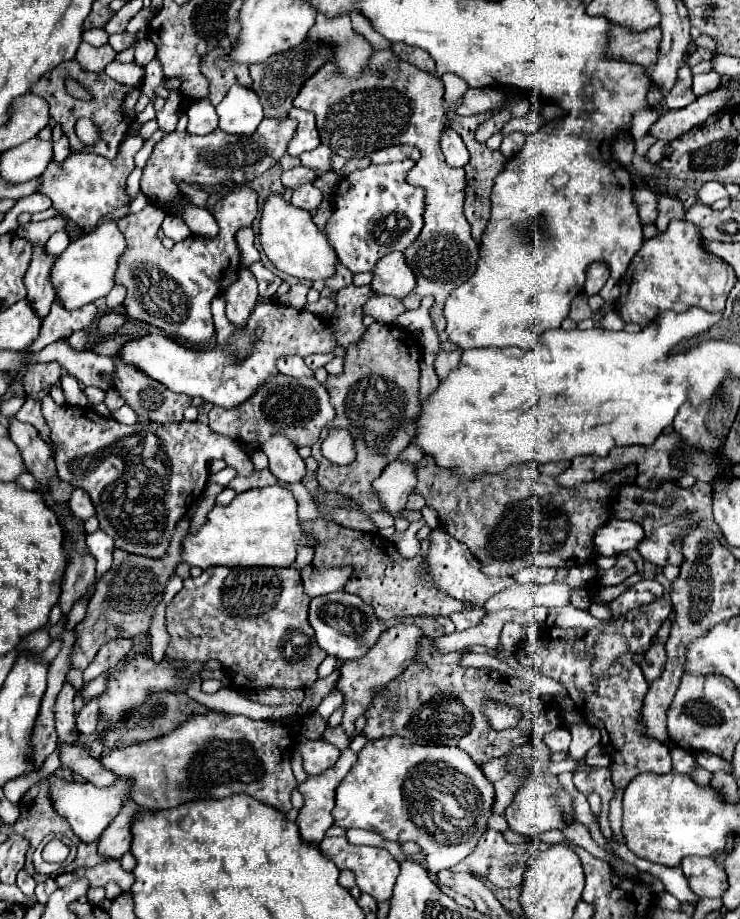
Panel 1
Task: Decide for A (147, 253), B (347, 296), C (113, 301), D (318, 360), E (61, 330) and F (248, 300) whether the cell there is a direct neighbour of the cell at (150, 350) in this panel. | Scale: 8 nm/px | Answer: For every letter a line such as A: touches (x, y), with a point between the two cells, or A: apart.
A: touches (178, 339)
B: touches (332, 332)
C: apart
D: touches (317, 353)
E: apart
F: touches (251, 312)

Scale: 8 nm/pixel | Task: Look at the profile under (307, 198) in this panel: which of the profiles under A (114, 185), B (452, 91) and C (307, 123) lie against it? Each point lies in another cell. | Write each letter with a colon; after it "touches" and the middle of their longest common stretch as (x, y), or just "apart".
A: apart
B: apart
C: apart

